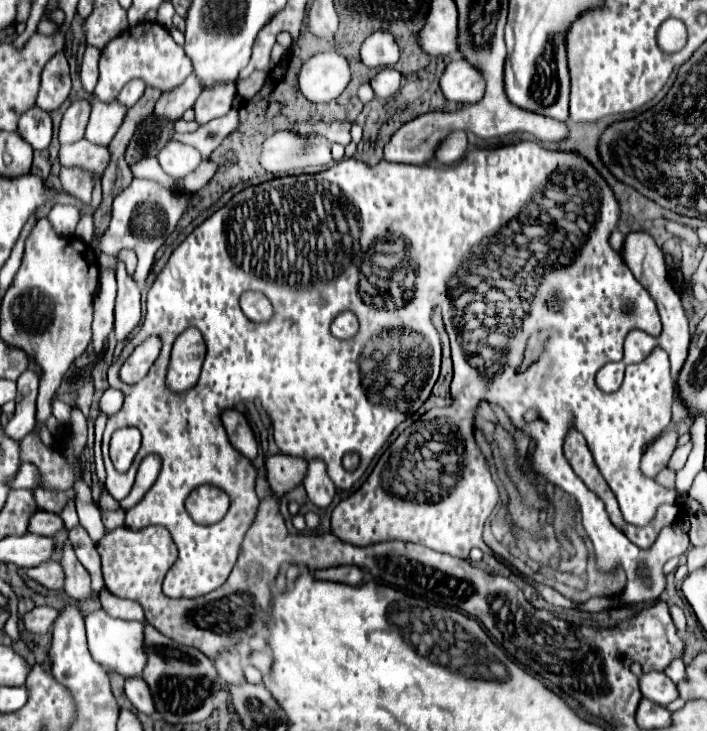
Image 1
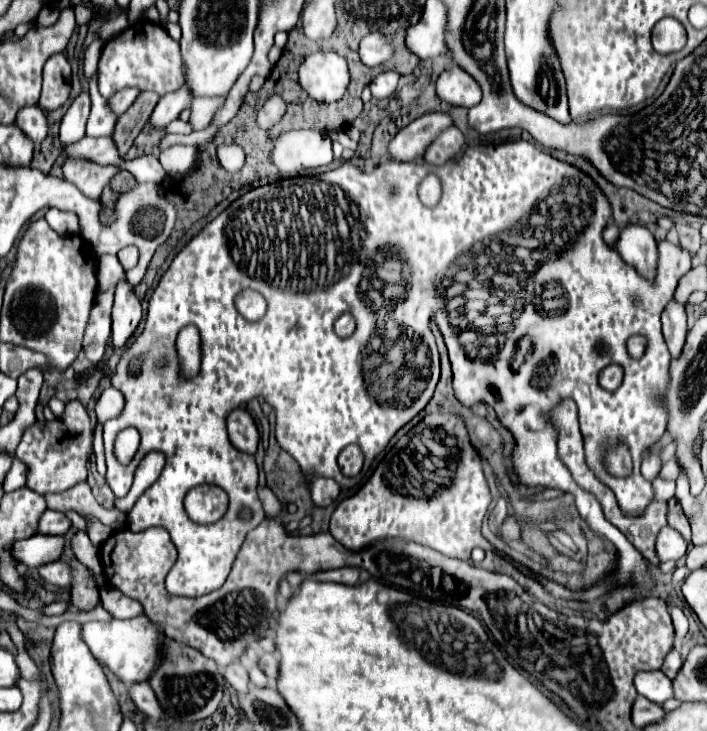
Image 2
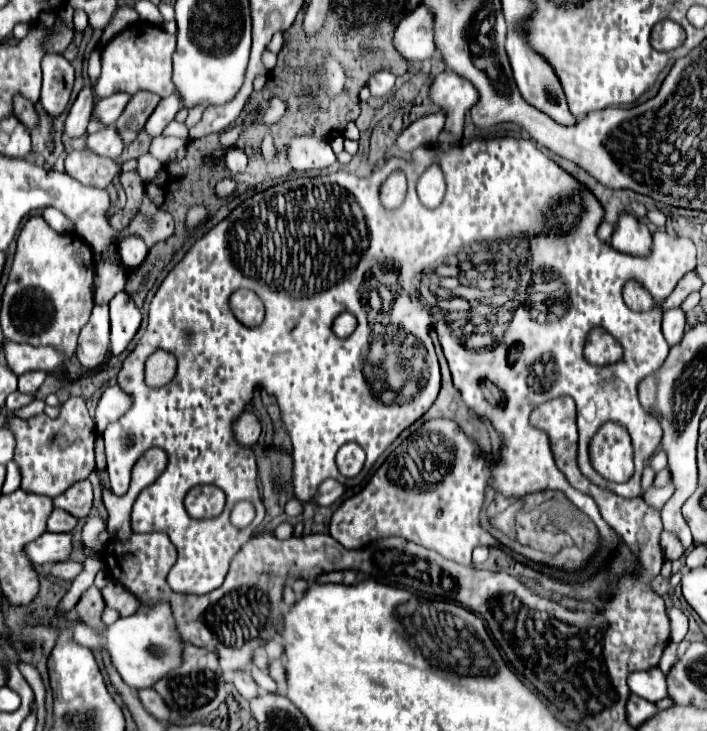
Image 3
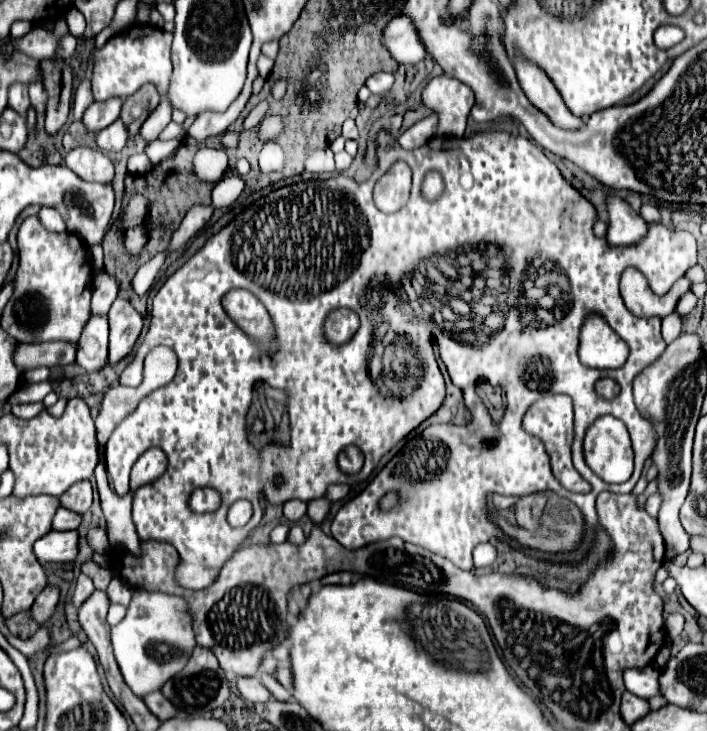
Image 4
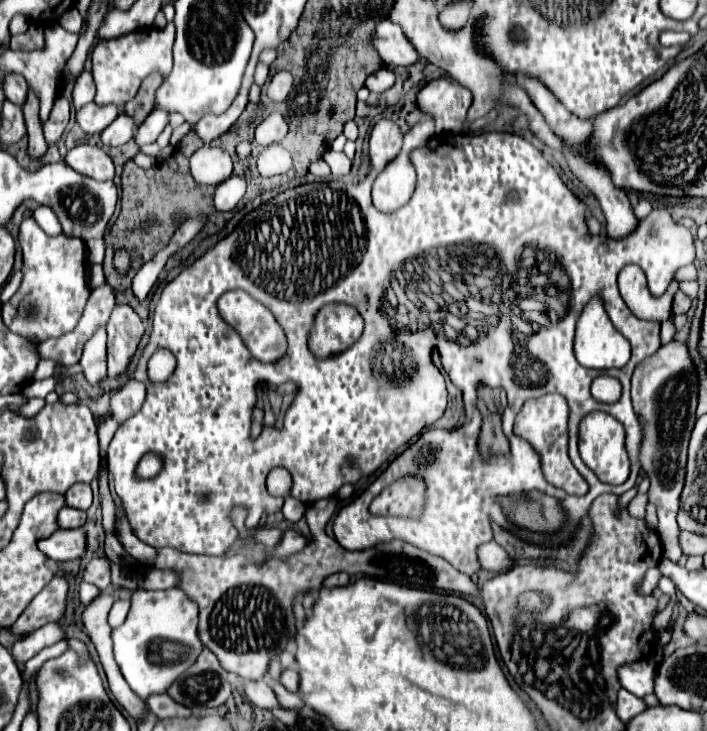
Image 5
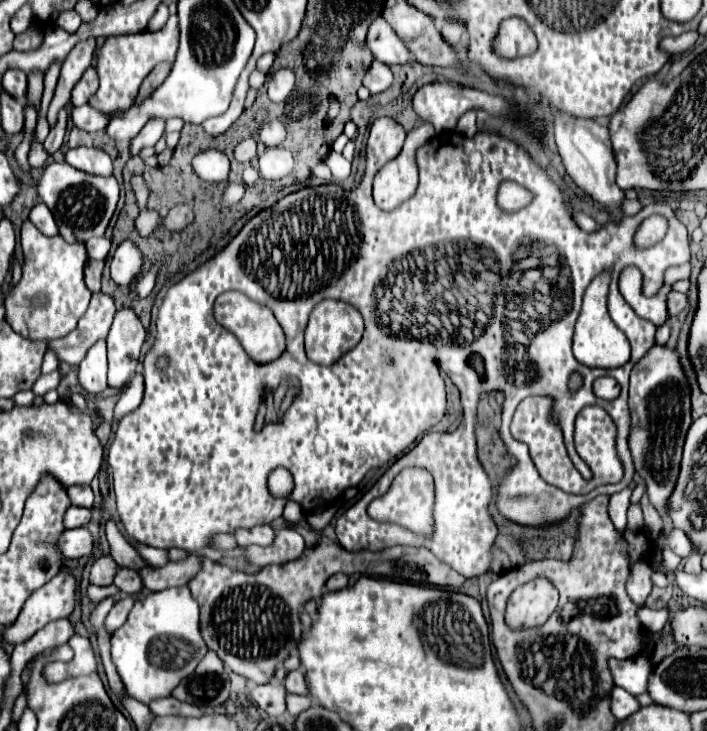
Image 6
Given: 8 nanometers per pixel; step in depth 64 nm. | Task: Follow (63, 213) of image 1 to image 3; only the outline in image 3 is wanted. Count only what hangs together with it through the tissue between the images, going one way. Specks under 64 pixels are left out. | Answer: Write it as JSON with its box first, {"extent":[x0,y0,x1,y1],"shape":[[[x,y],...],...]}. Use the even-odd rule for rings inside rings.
{"extent":[42,208,72,232],"shape":[[[44,208],[42,218],[52,226],[56,232],[72,232],[72,222],[56,208]]]}

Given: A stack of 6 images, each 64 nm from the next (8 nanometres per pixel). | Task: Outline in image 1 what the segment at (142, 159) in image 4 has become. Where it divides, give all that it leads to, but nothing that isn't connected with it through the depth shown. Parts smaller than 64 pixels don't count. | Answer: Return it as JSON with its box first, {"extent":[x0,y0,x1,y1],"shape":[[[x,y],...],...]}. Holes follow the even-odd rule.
{"extent":[60,168,96,202],"shape":[[[62,168],[60,170],[60,182],[62,182],[62,188],[66,192],[74,194],[82,202],[92,200],[92,190],[96,184],[94,172],[84,172],[82,168]]]}

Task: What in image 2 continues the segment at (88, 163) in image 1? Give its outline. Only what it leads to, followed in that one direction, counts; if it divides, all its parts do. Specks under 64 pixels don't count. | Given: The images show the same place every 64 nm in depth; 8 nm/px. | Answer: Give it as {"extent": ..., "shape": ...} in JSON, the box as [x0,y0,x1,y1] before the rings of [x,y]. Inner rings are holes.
{"extent":[66,136,122,166],"shape":[[[84,136],[80,142],[66,146],[66,154],[68,154],[68,158],[86,158],[86,160],[92,160],[92,162],[104,164],[104,166],[122,164],[112,136],[104,136],[104,138]]]}

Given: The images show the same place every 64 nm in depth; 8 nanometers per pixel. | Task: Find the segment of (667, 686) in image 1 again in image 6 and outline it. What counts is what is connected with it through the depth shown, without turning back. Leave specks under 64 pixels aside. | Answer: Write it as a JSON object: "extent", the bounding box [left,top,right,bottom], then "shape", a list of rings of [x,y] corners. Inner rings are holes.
{"extent":[610,654,648,696],"shape":[[[640,654],[628,660],[610,660],[610,672],[614,678],[614,684],[630,692],[632,696],[644,694],[648,688],[648,656]]]}

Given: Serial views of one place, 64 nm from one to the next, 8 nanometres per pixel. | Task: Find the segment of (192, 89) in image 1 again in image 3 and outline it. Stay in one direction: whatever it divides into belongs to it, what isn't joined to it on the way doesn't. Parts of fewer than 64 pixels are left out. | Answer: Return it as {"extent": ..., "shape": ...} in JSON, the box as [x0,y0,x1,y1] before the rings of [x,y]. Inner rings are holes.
{"extent":[144,94,182,138],"shape":[[[176,94],[168,96],[168,98],[162,98],[160,104],[156,106],[156,110],[152,112],[152,116],[148,118],[146,126],[144,126],[148,136],[152,136],[152,138],[160,136],[162,130],[174,120],[174,116],[180,110],[180,106],[182,106],[182,102],[180,102],[180,98]]]}

